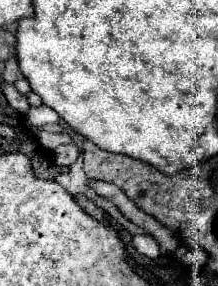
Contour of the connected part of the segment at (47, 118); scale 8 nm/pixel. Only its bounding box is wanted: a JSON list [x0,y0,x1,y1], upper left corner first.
[25,105,61,127]

